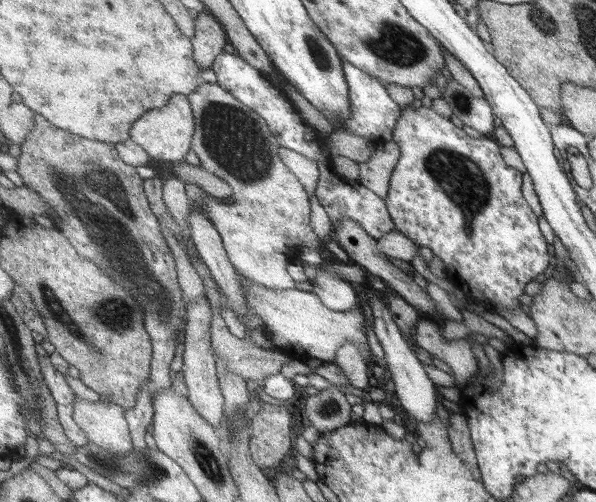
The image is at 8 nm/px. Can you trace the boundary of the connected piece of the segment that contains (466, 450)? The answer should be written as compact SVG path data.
M451 412L449 416L449 436L452 440L453 451L460 454L460 458L474 471L474 478L483 482L483 474L479 470L479 463L473 444L468 419L463 413Z

